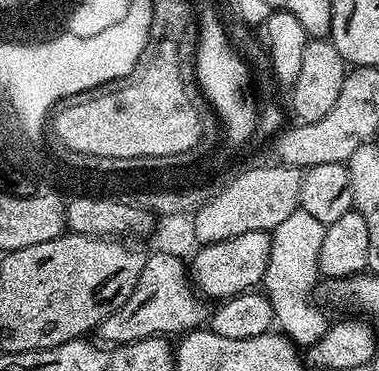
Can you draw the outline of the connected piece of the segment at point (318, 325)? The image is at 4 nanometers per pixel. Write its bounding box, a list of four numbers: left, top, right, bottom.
[263,207,331,346]

